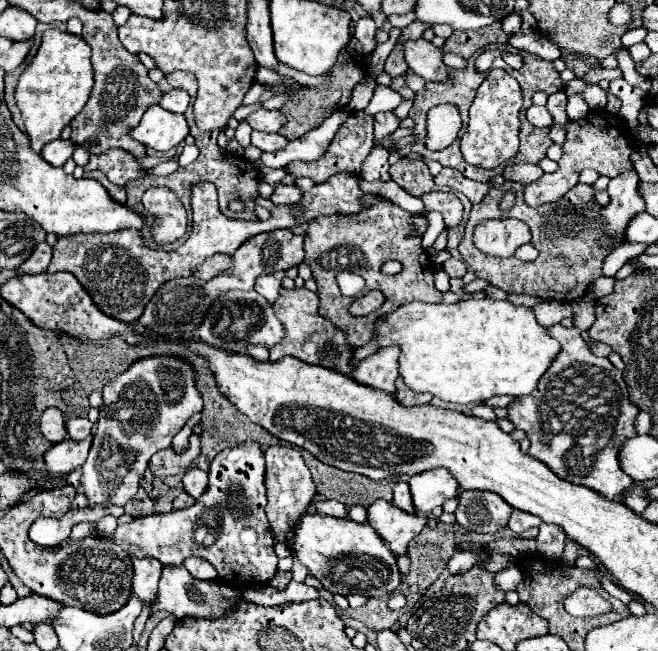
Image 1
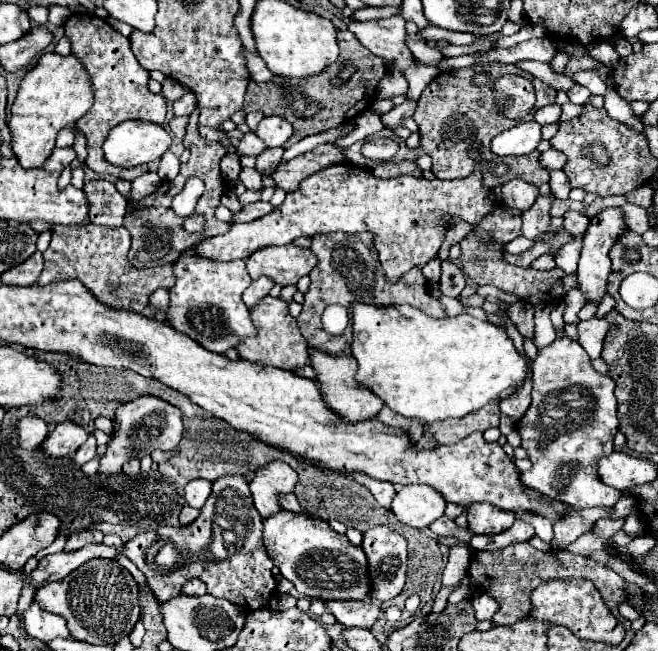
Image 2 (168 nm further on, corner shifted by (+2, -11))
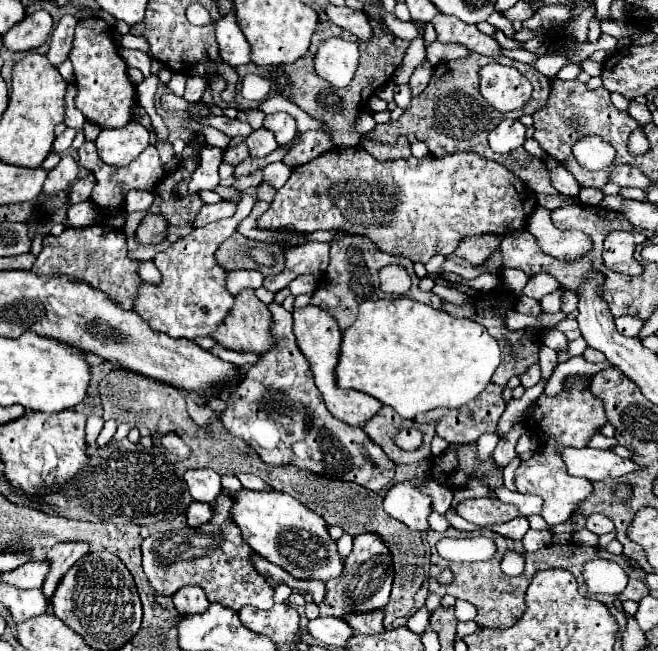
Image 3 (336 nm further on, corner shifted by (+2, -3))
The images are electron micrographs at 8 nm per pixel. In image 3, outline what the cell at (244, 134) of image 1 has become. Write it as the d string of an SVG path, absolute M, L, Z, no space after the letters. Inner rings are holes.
M242 196L238 210L232 218L218 220L206 224L204 228L192 230L188 236L170 244L164 252L156 254L154 264L160 270L162 278L160 284L142 282L138 288L138 296L134 300L132 310L148 322L154 332L164 332L172 338L196 338L196 336L210 336L216 324L222 322L230 304L234 304L234 296L226 292L222 284L222 270L216 264L214 252L216 248L236 232L238 222L242 222L254 206L254 198Z

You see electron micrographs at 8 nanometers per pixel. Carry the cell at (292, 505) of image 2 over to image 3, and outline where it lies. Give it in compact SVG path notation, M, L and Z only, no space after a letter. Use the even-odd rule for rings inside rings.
M236 474L236 478L242 482L244 488L248 490L272 490L264 480L260 480L258 476L252 476L252 474Z

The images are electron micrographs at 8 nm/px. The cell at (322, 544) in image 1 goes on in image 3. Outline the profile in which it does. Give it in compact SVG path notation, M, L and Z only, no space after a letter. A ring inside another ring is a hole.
M240 488L232 492L230 520L240 528L244 542L248 542L254 552L272 564L278 564L294 578L314 578L326 582L342 574L342 558L336 552L336 542L328 536L324 520L286 492L254 492Z

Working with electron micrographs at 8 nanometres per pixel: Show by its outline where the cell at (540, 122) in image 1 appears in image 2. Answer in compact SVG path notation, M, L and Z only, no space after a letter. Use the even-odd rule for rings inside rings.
M536 120L520 122L492 140L492 152L498 156L530 154L542 140L542 126Z

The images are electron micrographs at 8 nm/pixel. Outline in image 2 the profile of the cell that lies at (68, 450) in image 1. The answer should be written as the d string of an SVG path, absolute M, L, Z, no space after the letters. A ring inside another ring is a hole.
M90 434L88 440L86 440L86 442L78 448L78 452L74 454L72 464L74 464L74 466L84 466L88 460L92 460L92 458L96 458L96 456L98 456L98 446L96 446L94 436Z

